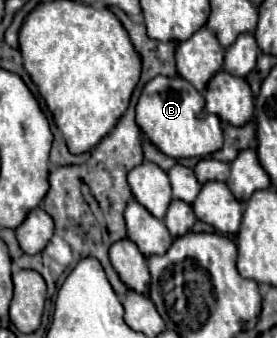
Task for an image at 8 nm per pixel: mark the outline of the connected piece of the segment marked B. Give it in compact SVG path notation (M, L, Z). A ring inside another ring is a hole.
M156 76L152 78L138 100L136 124L150 142L170 158L202 158L222 148L222 122L214 114L202 114L206 108L204 96L184 78Z

